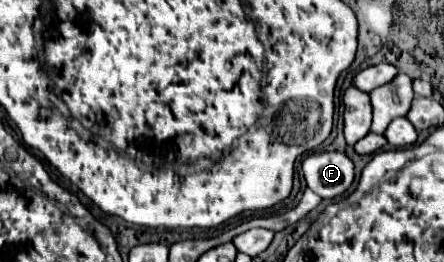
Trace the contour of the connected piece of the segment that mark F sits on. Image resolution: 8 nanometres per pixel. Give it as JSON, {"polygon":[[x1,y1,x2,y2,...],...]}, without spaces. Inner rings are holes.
{"polygon":[[340,151,308,155,302,163,302,173,308,189,322,199,342,195,354,181,354,165]]}

